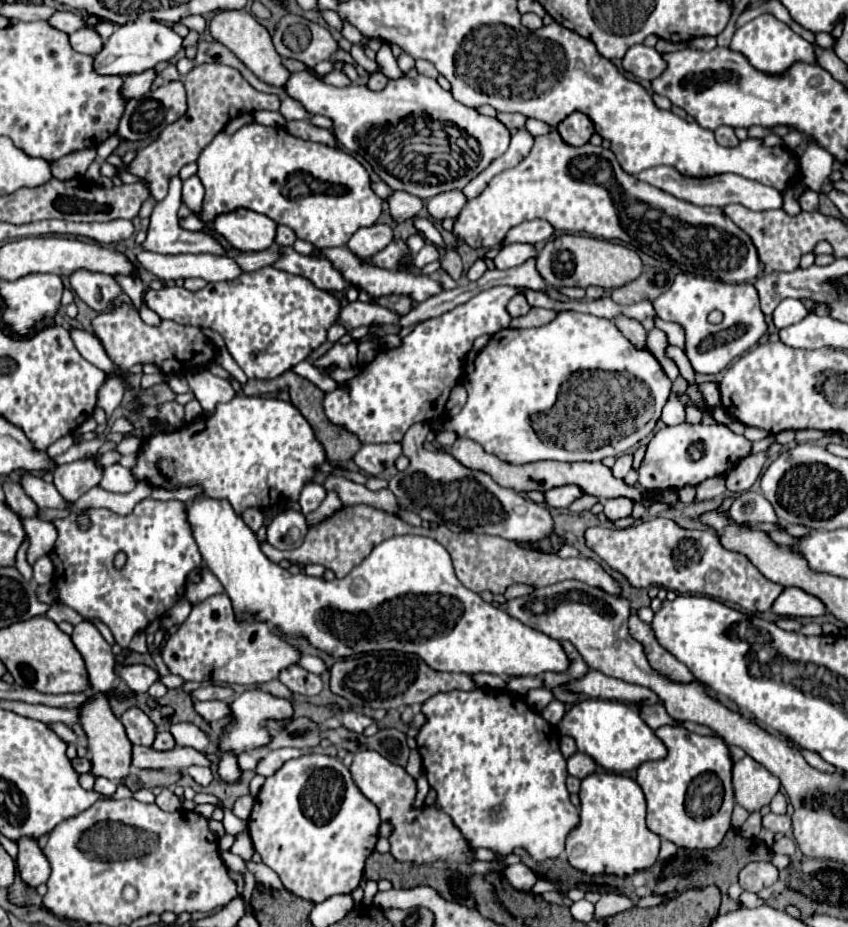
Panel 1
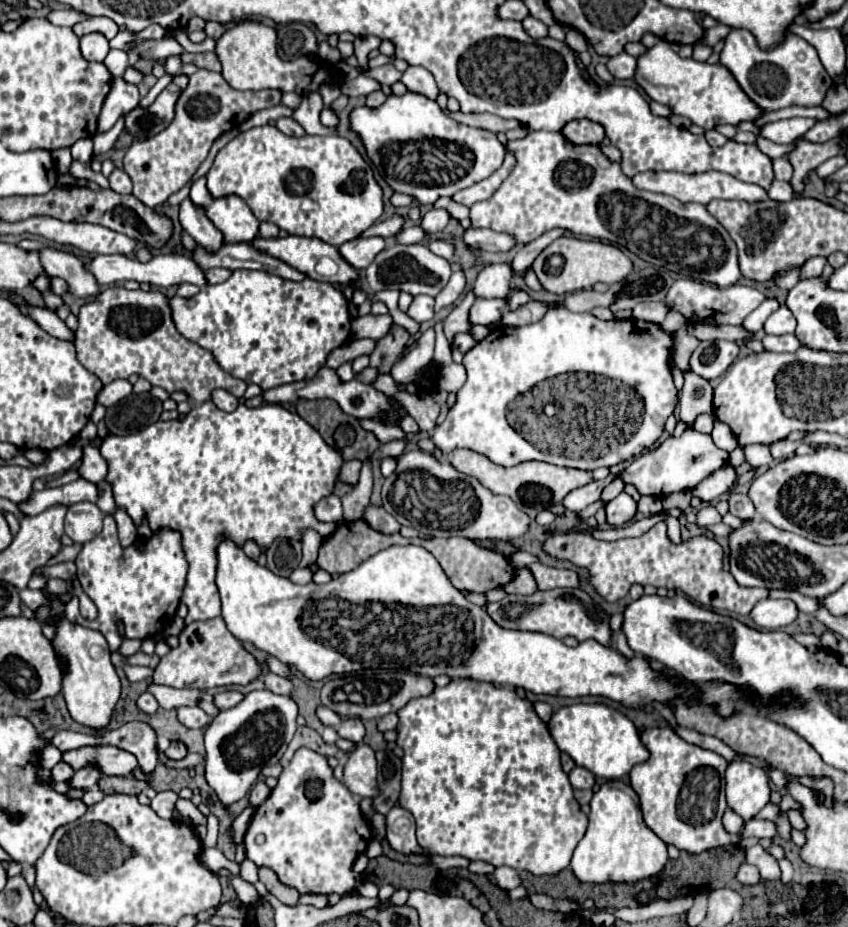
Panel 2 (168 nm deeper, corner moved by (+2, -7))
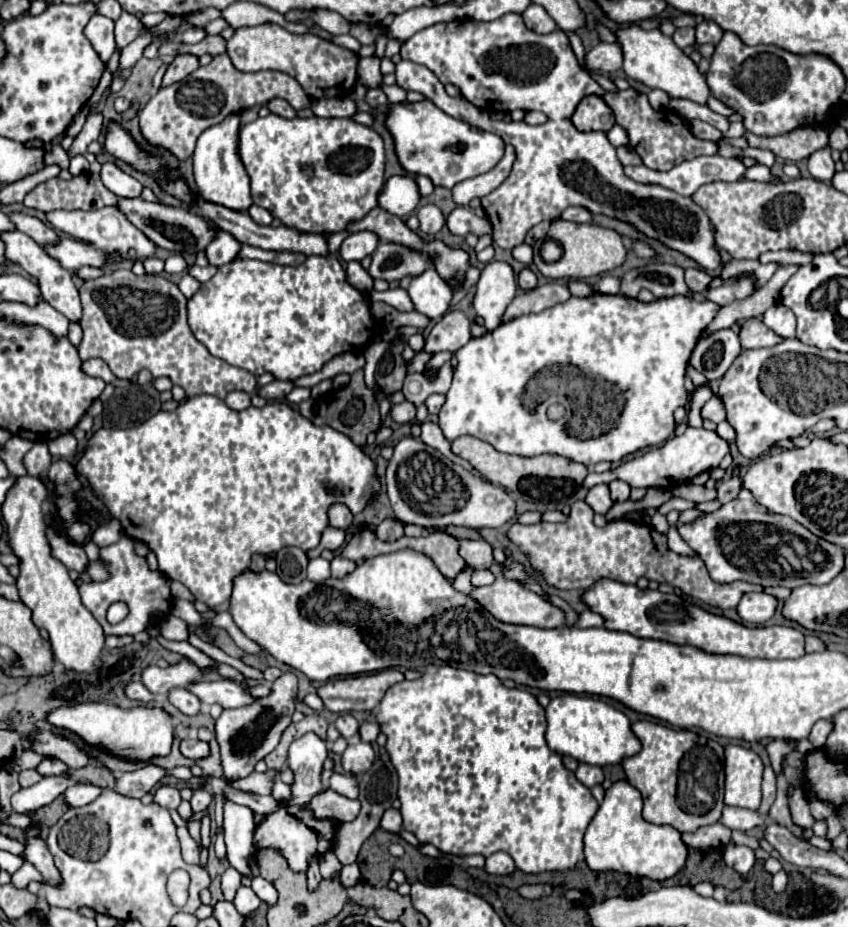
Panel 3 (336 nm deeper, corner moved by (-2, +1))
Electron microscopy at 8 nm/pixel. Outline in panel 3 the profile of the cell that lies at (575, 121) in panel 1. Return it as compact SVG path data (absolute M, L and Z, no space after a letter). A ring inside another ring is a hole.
M587 96L571 116L571 122L577 130L589 132L589 130L601 130L607 132L615 124L615 116L611 108L603 102L599 96Z

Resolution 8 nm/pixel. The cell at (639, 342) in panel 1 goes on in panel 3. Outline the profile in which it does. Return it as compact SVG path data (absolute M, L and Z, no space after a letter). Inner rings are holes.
M581 280L569 282L569 290L573 292L573 296L579 296L579 298L591 298L595 294L595 290L587 282L581 282Z

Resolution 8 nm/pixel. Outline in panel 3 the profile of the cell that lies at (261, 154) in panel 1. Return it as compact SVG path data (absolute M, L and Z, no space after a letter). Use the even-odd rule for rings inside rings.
M269 114L267 118L257 118L255 122L249 122L249 124L241 126L241 132L239 132L239 158L241 158L243 166L247 166L247 174L251 178L253 202L257 206L269 210L285 226L291 226L291 228L297 228L297 230L303 230L303 232L333 234L333 232L339 232L339 230L347 228L353 222L363 220L363 216L367 216L367 212L371 212L379 204L379 194L381 194L381 188L385 184L385 150L383 150L381 136L377 132L373 132L369 126L357 124L349 118L317 118L317 116L313 116L313 118L287 120L287 118L281 118L277 114Z

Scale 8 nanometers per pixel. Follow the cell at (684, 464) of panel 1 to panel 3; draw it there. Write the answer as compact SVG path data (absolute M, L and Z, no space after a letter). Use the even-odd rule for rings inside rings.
M687 428L687 432L683 436L675 436L675 438L667 440L663 446L651 448L645 454L619 464L617 468L611 468L603 474L589 472L589 476L585 478L583 484L585 484L585 488L593 488L601 482L609 484L613 480L623 480L633 488L675 488L685 482L691 482L701 472L717 468L727 452L729 452L729 444L723 438L719 438L717 432L711 432L705 428Z

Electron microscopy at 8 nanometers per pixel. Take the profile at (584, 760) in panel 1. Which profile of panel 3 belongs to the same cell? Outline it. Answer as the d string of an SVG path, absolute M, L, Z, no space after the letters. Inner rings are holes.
M579 764L579 768L575 770L575 776L587 788L603 782L603 770L599 766L591 766L591 764Z

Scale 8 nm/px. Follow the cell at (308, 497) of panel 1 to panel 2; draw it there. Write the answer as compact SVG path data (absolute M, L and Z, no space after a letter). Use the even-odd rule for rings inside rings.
M331 494L315 504L315 516L319 522L337 522L339 520L339 508L341 508L339 496Z

